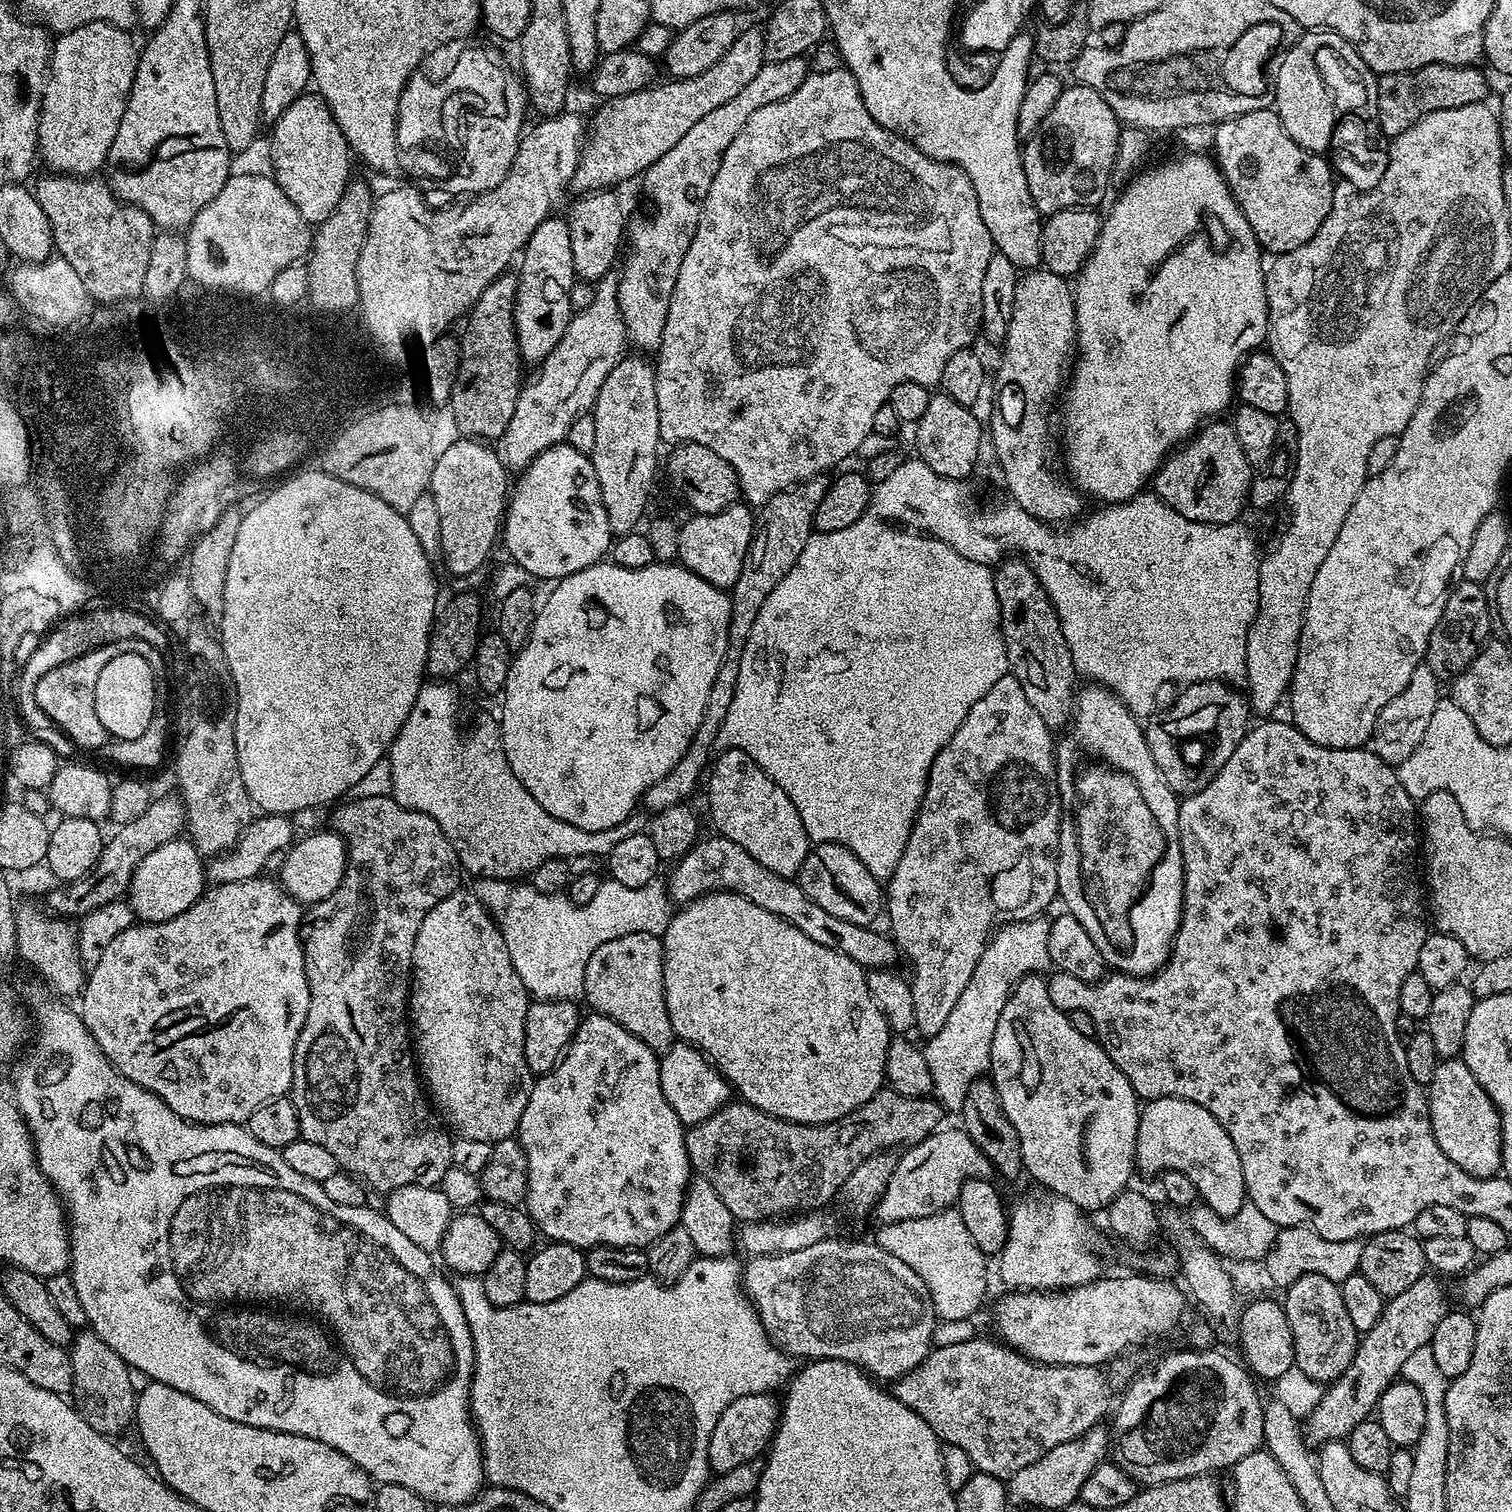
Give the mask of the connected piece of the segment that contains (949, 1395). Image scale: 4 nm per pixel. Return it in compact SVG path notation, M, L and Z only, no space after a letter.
M975 1338L954 1345L933 1347L932 1351L928 1353L928 1357L920 1365L895 1381L894 1394L898 1398L898 1402L902 1402L902 1406L914 1410L914 1414L918 1414L918 1418L922 1418L922 1422L926 1422L926 1426L930 1426L930 1430L934 1430L934 1434L939 1440L950 1446L961 1448L969 1456L975 1471L985 1472L991 1476L997 1476L1000 1480L1007 1481L1008 1477L1018 1474L1018 1470L1022 1470L1022 1466L1030 1466L1030 1462L1042 1458L1042 1454L1054 1450L1054 1446L1062 1446L1062 1442L1077 1440L1082 1434L1086 1434L1086 1430L1097 1427L1103 1421L1100 1419L1104 1415L1106 1415L1105 1417L1109 1415L1108 1384L1100 1372L1099 1367L1086 1364L1039 1364L1037 1360L1028 1360L1021 1352L1015 1352L1013 1348L1009 1348L999 1339L981 1340L981 1338Z

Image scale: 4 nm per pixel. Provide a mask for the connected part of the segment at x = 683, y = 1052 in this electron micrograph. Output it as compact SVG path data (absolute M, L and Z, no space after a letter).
M673 1043L669 1052L659 1057L660 1089L670 1102L674 1114L686 1126L691 1126L710 1118L719 1108L723 1108L730 1100L730 1085L724 1075L716 1069L715 1064L691 1044Z

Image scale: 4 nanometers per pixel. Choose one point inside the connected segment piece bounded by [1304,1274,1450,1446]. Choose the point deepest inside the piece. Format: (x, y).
(1408, 1321)

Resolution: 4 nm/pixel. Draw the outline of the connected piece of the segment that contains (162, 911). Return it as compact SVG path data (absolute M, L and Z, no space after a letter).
M177 838L150 850L134 870L126 901L137 921L145 924L166 922L194 906L206 890L206 864L188 838Z

